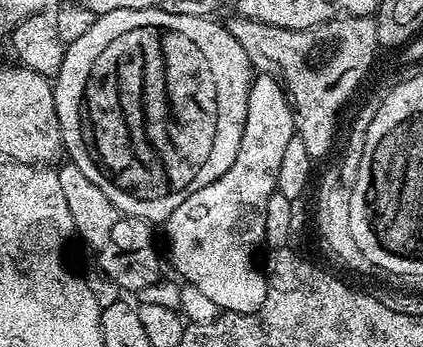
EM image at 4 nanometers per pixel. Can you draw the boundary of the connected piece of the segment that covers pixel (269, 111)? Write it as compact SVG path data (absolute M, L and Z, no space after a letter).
M259 73L249 87L249 107L245 115L245 131L239 134L239 150L237 159L233 159L233 167L221 175L221 179L213 179L201 191L193 191L177 211L173 211L165 222L167 241L171 244L169 265L180 273L184 282L197 287L224 313L256 313L267 298L268 278L255 266L255 248L264 244L265 207L269 207L269 195L276 193L275 180L281 167L281 159L289 139L297 136L295 132L295 114L287 93L279 86L277 79L268 73Z

